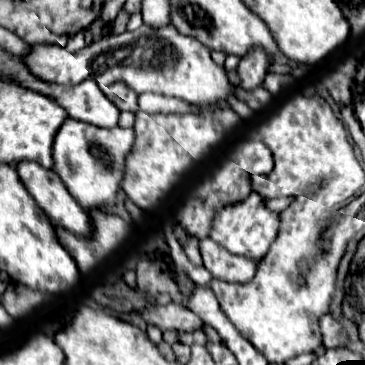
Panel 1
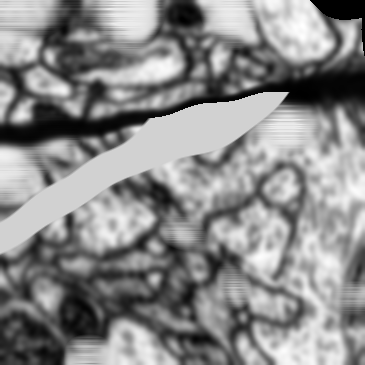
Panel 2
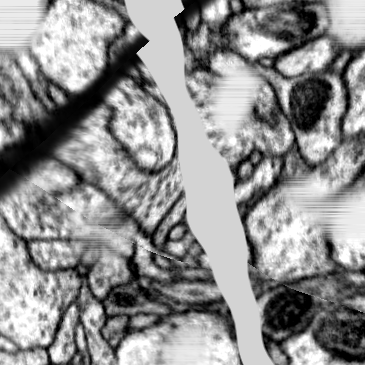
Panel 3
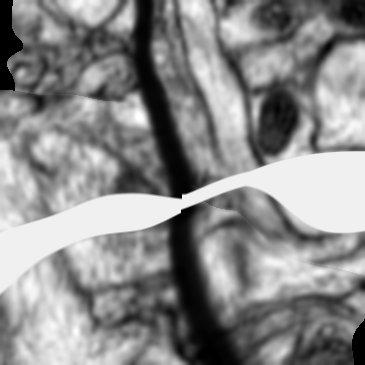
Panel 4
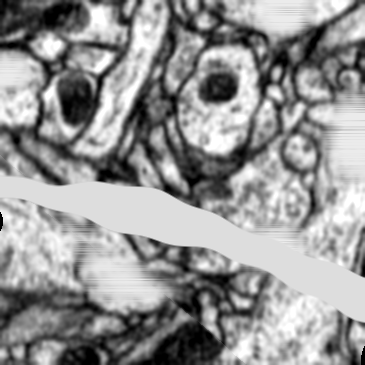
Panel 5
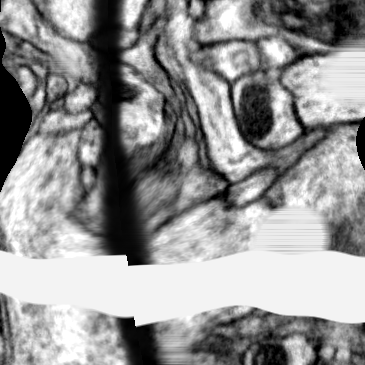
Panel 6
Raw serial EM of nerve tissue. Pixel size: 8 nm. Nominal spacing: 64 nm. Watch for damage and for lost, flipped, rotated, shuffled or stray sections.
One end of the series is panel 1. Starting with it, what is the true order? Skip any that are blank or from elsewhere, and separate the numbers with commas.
1, 2, 3, 4, 5, 6

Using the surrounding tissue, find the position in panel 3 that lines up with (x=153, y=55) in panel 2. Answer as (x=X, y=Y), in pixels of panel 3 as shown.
(x=202, y=29)

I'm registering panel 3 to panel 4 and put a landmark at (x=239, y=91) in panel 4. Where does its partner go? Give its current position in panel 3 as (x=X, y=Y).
(x=267, y=79)

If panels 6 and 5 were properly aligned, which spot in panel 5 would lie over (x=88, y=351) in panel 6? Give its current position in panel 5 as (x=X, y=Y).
(x=283, y=327)

